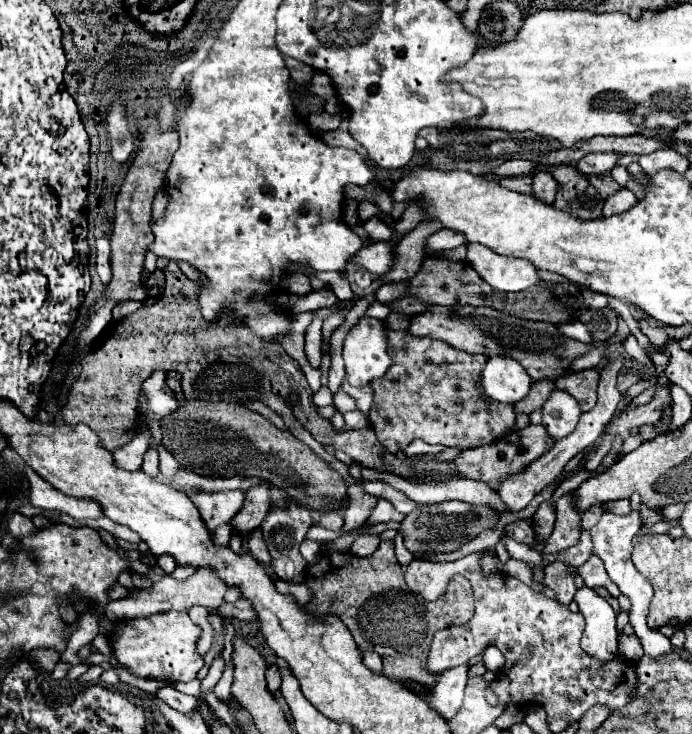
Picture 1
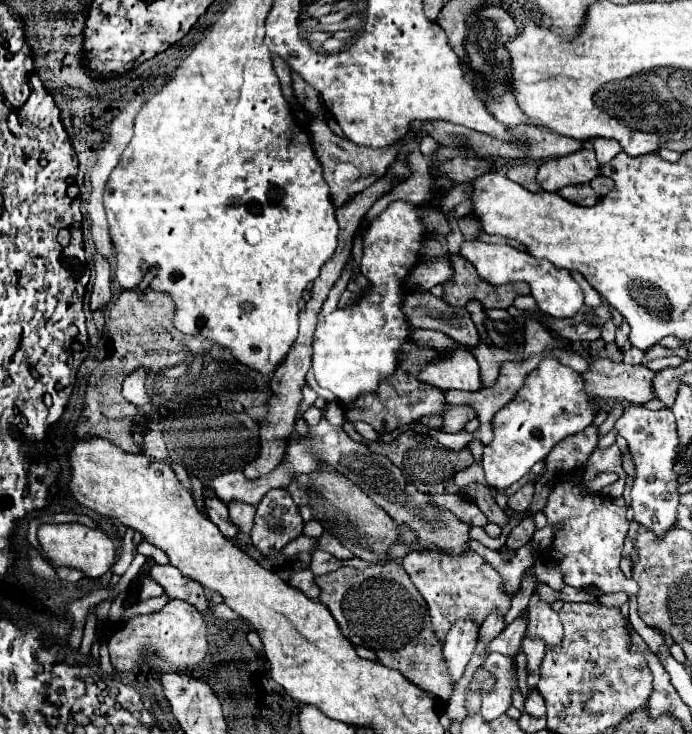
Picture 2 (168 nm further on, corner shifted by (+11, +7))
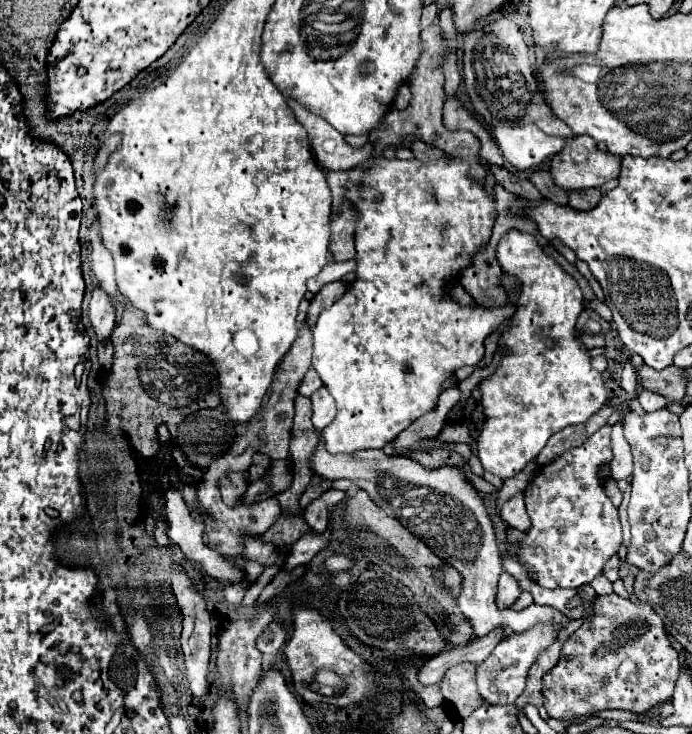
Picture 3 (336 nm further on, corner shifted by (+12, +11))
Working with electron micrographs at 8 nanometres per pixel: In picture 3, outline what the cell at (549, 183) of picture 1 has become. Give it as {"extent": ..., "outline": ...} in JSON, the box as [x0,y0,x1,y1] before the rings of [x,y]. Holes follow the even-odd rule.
{"extent":[550,137,620,191],"outline":[[[578,137],[552,157],[550,175],[554,183],[566,191],[600,187],[620,173],[620,157],[602,153],[592,137]],[[584,141],[584,143],[580,143]],[[574,153],[582,153],[582,161]]]}

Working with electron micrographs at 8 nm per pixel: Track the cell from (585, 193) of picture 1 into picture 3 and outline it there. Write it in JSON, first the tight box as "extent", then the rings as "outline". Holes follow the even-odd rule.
{"extent":[568,189,602,211],"outline":[[[578,189],[578,191],[568,193],[568,205],[580,211],[588,211],[596,207],[600,199],[602,199],[602,193],[598,189]]]}

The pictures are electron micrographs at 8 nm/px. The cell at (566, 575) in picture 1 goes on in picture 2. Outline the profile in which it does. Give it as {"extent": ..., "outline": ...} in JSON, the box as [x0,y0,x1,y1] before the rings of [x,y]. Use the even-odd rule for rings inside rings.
{"extent":[527,593,563,649],"outline":[[[533,593],[529,601],[529,627],[527,635],[531,639],[543,639],[545,649],[559,647],[563,641],[563,625],[559,621],[559,615],[553,613],[549,603],[541,603],[539,595]]]}

